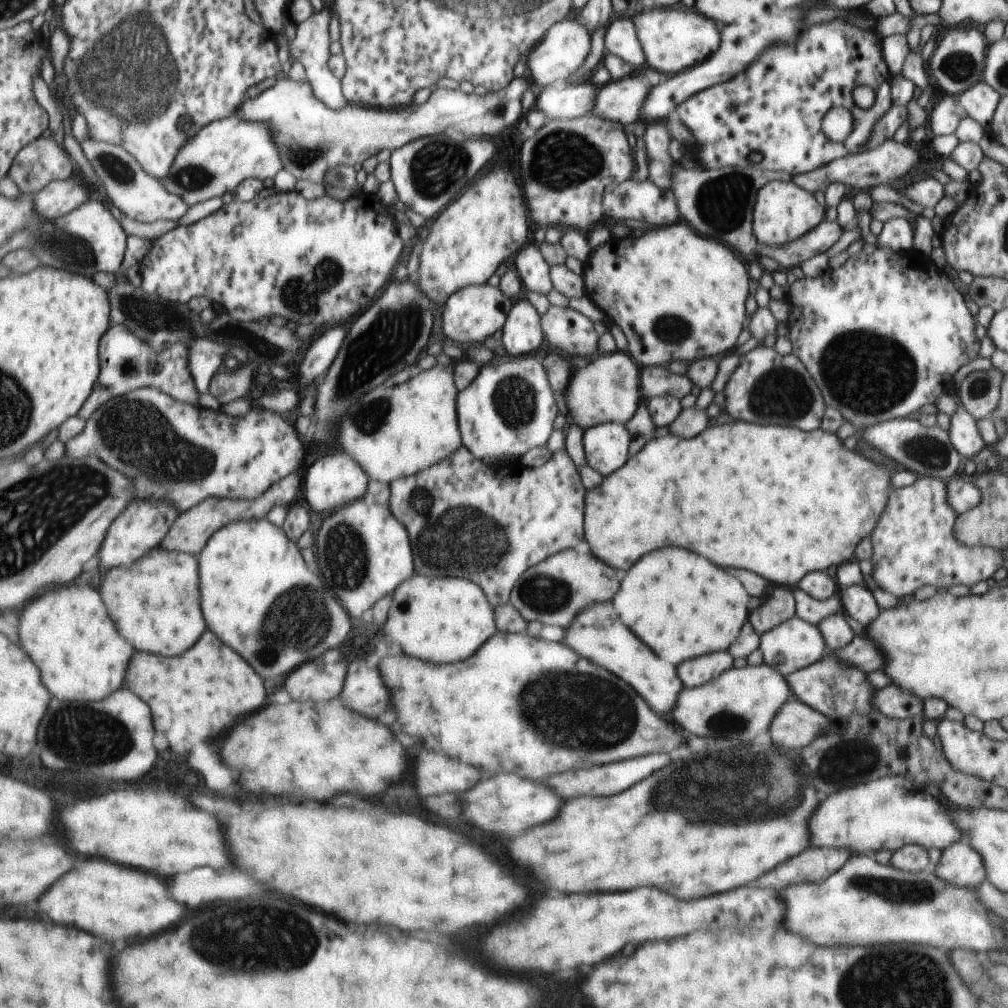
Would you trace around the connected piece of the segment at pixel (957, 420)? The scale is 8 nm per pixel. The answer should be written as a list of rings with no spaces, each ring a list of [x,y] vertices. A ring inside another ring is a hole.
[[[953,383],[950,395],[957,401],[954,413],[949,417],[947,434],[951,446],[960,457],[969,459],[984,447],[983,440],[975,427],[976,420],[963,408],[959,401],[960,386]]]

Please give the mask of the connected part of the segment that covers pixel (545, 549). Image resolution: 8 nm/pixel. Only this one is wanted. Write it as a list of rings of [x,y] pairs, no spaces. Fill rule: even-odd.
[[[461,445],[452,455],[432,467],[395,482],[388,483],[387,506],[393,508],[393,516],[401,518],[401,524],[405,524],[405,528],[409,528],[409,536],[413,536],[413,552],[417,552],[417,574],[433,578],[459,576],[473,580],[475,584],[481,584],[485,592],[489,592],[487,598],[490,602],[493,600],[493,606],[508,602],[511,586],[527,568],[541,563],[549,554],[573,548],[577,542],[581,542],[585,490],[579,470],[564,448],[551,453],[551,458],[539,467],[519,464],[491,468]]]

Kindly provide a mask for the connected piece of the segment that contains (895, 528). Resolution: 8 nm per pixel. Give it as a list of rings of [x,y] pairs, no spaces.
[[[931,476],[916,477],[915,482],[906,487],[894,488],[888,500],[888,508],[876,524],[875,530],[867,538],[871,541],[871,576],[877,588],[897,598],[913,595],[921,586],[949,588],[949,586],[973,586],[980,581],[991,578],[991,574],[1001,564],[1001,554],[991,547],[965,546],[953,538],[953,522],[957,513],[949,508],[947,501],[947,485],[944,480]]]

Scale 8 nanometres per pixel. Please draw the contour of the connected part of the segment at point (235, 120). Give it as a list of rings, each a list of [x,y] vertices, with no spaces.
[[[236,112],[229,118],[213,121],[188,140],[172,164],[169,175],[159,182],[194,207],[215,196],[227,199],[235,194],[244,180],[275,178],[283,169],[285,166],[271,126],[267,122],[247,122],[243,114]]]

